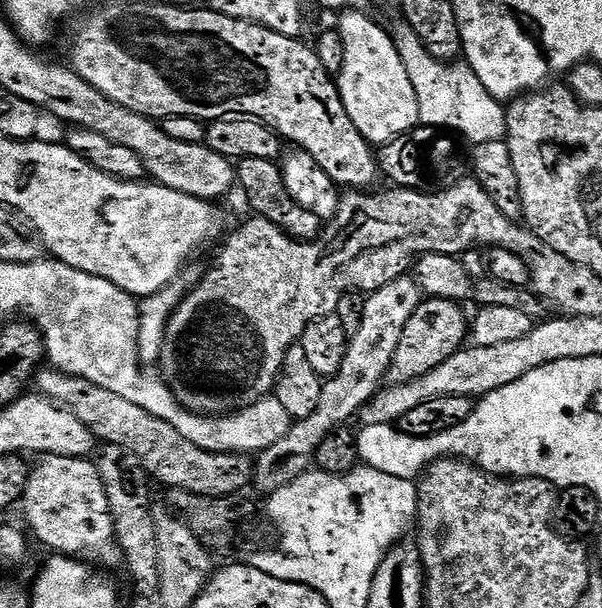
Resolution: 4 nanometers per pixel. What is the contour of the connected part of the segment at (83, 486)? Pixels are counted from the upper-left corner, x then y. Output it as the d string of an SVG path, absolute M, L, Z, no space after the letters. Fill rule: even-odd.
M49 455L38 460L39 463L30 468L28 477L27 477L27 488L23 490L23 498L21 500L21 508L27 514L27 523L31 526L30 534L40 539L45 546L51 550L51 553L58 553L68 557L74 557L80 561L86 561L91 565L100 565L99 563L104 563L105 566L111 567L116 562L120 562L121 556L119 553L119 545L115 542L115 523L111 519L111 506L109 505L109 497L105 493L105 485L101 481L99 476L100 468L98 466L94 467L91 464L92 460L90 458L84 457L81 459L74 459L73 457L57 457L56 455Z

